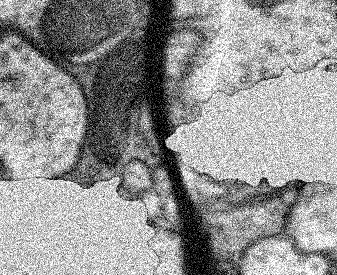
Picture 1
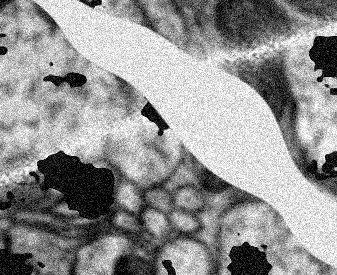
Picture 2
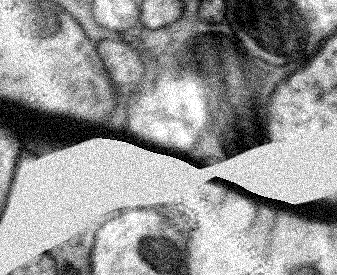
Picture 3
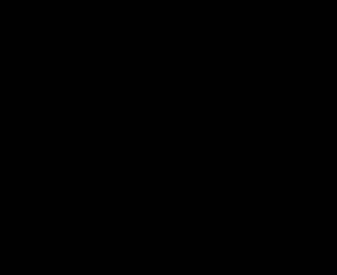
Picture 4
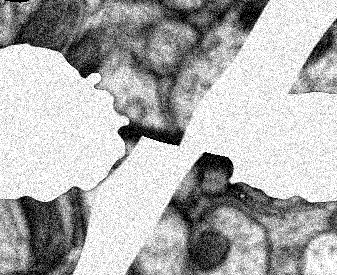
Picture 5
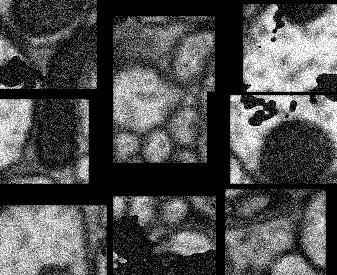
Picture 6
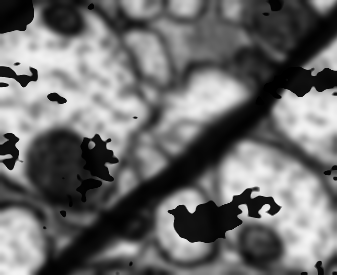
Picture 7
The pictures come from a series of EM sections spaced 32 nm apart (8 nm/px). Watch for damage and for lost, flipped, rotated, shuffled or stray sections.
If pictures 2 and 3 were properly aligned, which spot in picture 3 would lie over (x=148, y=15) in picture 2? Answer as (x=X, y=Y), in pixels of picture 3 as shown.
(x=107, y=64)

